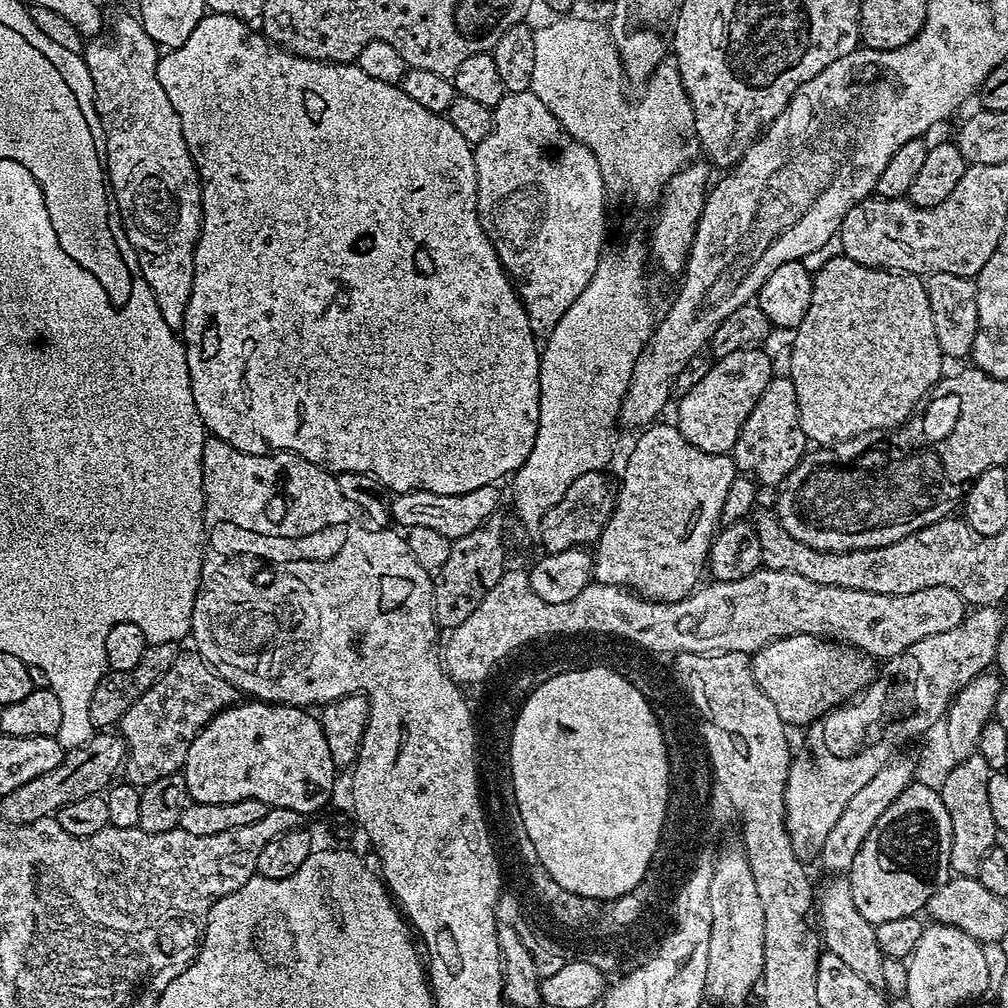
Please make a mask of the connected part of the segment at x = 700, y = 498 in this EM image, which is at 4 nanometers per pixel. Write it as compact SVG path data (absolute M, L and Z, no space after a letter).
M653 422L639 433L636 445L628 452L628 461L624 464L624 477L620 480L620 488L616 492L616 508L612 512L612 517L606 522L602 534L596 539L594 545L594 555L592 557L592 575L597 584L613 584L619 588L627 588L629 592L635 592L638 596L643 596L645 600L661 600L662 602L674 602L686 598L695 592L701 583L700 575L705 575L708 562L708 551L712 545L712 538L718 531L720 515L722 514L722 502L726 502L726 490L730 490L730 482L738 475L736 464L732 461L731 455L706 454L698 450L698 446L690 446L686 438L676 427L675 423L660 424Z

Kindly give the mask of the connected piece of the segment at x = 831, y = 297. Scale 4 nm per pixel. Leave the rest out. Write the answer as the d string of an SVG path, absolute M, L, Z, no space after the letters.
M835 254L820 269L815 269L812 277L812 293L810 306L806 310L806 318L794 329L796 336L792 340L792 353L788 356L787 375L794 382L794 394L798 394L798 418L802 418L802 430L809 442L816 446L832 446L843 440L852 440L855 436L864 436L867 432L887 433L895 430L901 424L907 424L913 419L912 411L931 393L932 387L942 379L945 371L946 357L940 352L938 336L934 330L934 319L930 312L930 299L927 297L927 286L921 277L907 272L893 272L887 268L871 268L854 262L849 256Z

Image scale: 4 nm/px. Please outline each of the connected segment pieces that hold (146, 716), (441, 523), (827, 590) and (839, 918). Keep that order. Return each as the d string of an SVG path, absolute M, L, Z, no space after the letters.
M195 650L181 651L179 658L162 674L162 678L126 714L118 725L119 735L124 737L128 755L122 776L129 784L143 786L158 782L170 774L181 771L190 750L190 742L212 721L218 713L237 703L238 690L212 665L206 663Z
M496 484L478 486L478 490L466 490L466 494L430 494L430 490L414 490L392 496L392 518L401 529L427 526L446 534L448 540L466 538L473 530L478 530L489 518L497 515L500 508L500 492Z
M761 567L750 578L738 578L738 582L717 580L703 587L708 592L708 653L751 654L784 636L806 634L843 642L873 658L887 658L902 654L906 646L914 646L922 638L954 630L966 615L963 598L946 586L891 596L822 586L802 578L802 574Z
M832 878L832 881L824 888L824 893L818 896L818 912L820 908L820 932L822 944L827 951L838 954L850 970L855 970L870 986L883 989L882 962L885 956L878 950L878 938L876 937L876 925L866 922L854 906L854 898L850 898L850 886L847 879Z

